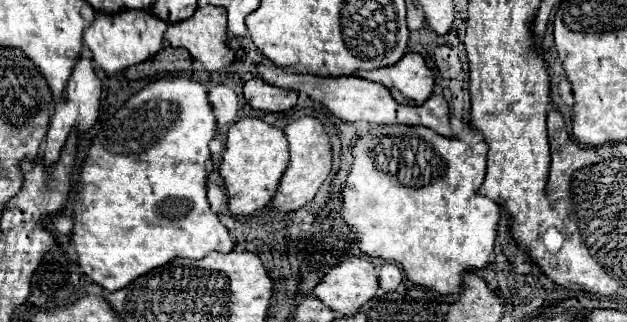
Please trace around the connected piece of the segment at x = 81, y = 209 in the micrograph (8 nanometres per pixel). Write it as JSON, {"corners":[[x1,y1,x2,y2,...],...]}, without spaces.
{"corners":[[184,76,160,78,132,98,92,138,78,178,72,244,82,272,104,290,120,290,140,274,174,258,200,260,208,252,230,252,234,242,206,200,208,142,216,134,216,118,206,88]]}

